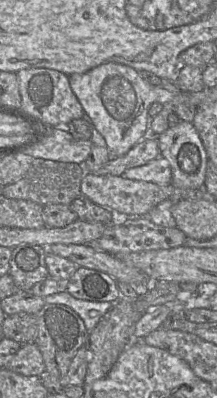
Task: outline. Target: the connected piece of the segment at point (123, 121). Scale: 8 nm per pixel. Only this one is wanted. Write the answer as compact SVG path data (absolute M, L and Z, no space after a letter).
M115 62L103 63L86 73L74 73L69 80L87 118L104 138L111 158L125 155L143 139L148 109L153 103L170 103L181 93L174 81L162 79L161 86L154 86L137 70Z

